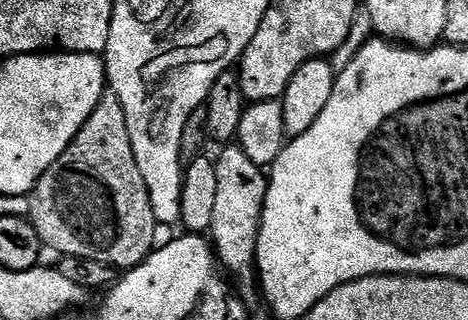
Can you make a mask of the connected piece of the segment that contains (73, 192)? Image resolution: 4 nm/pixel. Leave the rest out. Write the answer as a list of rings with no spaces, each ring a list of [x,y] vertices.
[[[105,92],[101,96],[101,100],[97,104],[97,108],[93,108],[89,120],[85,120],[85,124],[79,129],[77,136],[69,144],[69,148],[65,148],[65,152],[61,152],[59,159],[43,173],[41,180],[35,185],[35,189],[31,191],[29,197],[31,199],[31,211],[29,213],[31,222],[37,228],[44,247],[51,249],[52,246],[57,252],[56,255],[85,256],[85,260],[101,260],[103,266],[112,267],[119,272],[126,272],[141,265],[151,255],[153,230],[156,224],[153,216],[153,204],[149,204],[149,188],[145,188],[141,168],[137,168],[137,156],[133,156],[133,144],[129,140],[129,128],[125,124],[125,108],[121,108],[121,100],[117,100],[115,94]]]

